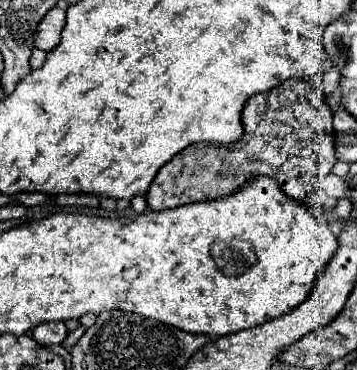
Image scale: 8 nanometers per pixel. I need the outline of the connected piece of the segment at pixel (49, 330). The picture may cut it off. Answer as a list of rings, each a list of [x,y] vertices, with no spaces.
[[[41,322],[31,328],[31,336],[43,346],[61,344],[67,336],[67,328],[63,322]]]

